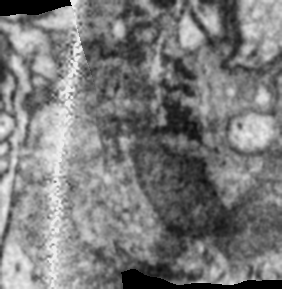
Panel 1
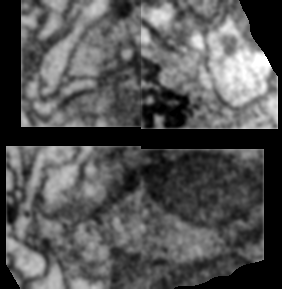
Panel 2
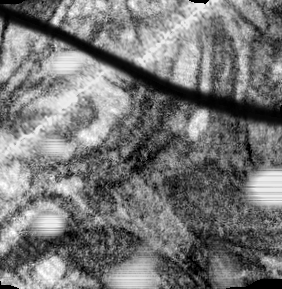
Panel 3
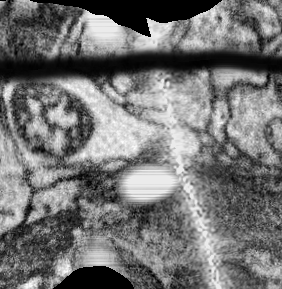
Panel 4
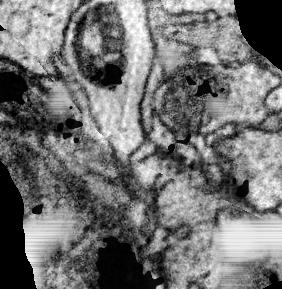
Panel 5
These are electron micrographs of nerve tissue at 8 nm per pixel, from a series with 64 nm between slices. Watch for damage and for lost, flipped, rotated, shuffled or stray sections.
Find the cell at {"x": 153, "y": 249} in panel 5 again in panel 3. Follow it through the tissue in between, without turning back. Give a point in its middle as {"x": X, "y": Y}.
{"x": 228, "y": 44}

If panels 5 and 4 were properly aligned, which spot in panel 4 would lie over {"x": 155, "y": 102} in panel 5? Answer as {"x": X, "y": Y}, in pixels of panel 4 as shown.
{"x": 122, "y": 91}

